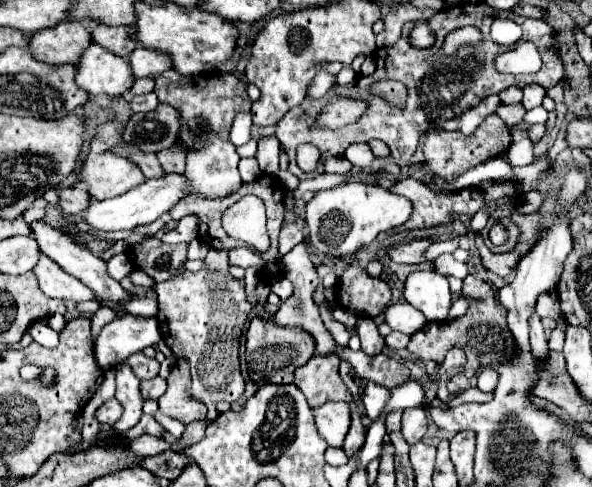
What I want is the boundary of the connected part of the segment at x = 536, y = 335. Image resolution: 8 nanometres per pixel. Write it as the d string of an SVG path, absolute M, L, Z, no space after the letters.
M534 313L528 323L530 323L530 349L538 359L544 359L548 355L548 341L538 313Z

